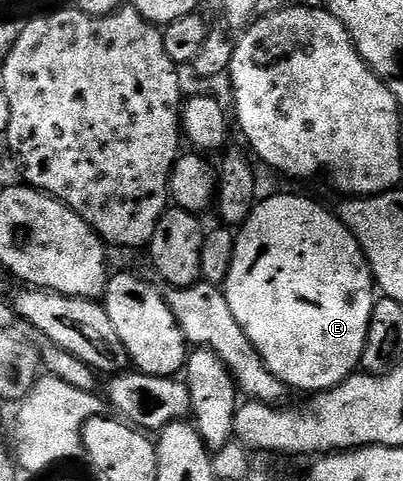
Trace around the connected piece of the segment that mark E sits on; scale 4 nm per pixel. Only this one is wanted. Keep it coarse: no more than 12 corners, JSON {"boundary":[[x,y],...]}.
{"boundary":[[304,196],[253,207],[222,287],[289,389],[361,367],[372,270]]}

